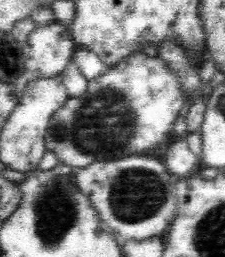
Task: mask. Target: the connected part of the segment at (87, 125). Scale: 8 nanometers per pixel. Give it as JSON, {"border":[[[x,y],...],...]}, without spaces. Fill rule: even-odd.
{"border":[[[139,52],[116,66],[111,66],[96,79],[89,80],[83,96],[68,97],[67,101],[61,103],[48,117],[43,131],[43,144],[55,153],[59,163],[76,168],[84,168],[93,161],[103,159],[123,159],[133,153],[143,153],[145,149],[161,149],[170,142],[171,137],[175,137],[170,128],[182,106],[183,100],[179,97],[176,78],[167,71],[163,61],[159,57],[150,58]]]}

